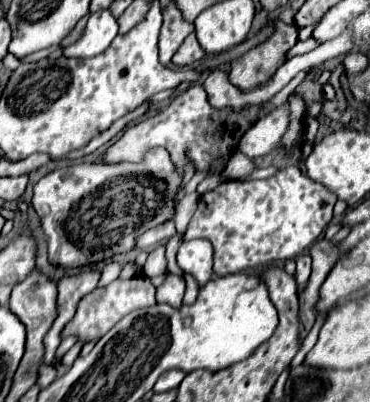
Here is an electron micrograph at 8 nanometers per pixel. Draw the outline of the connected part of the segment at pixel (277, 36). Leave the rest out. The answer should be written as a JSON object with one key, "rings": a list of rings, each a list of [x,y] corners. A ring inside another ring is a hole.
{"rings":[[[275,19],[275,31],[267,37],[267,41],[255,45],[245,55],[233,59],[229,79],[233,85],[241,89],[253,89],[259,83],[267,81],[275,69],[283,63],[285,53],[297,43],[297,29]]]}

